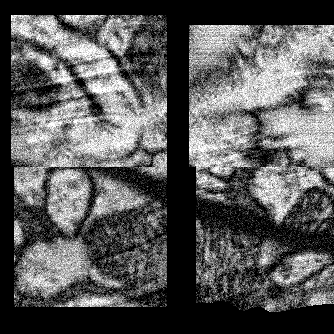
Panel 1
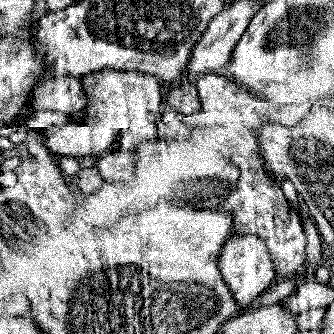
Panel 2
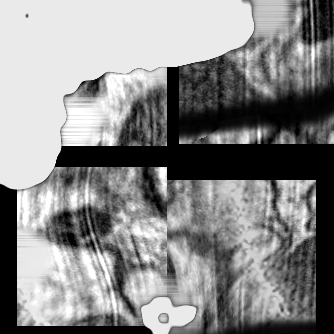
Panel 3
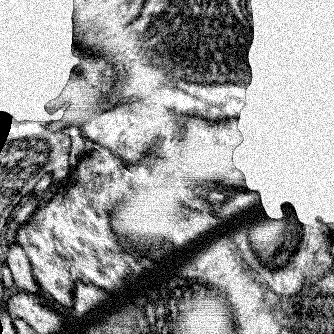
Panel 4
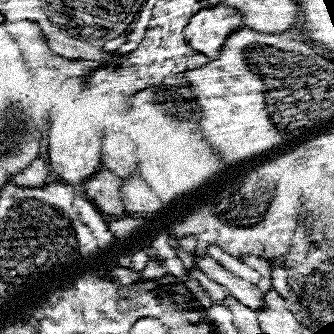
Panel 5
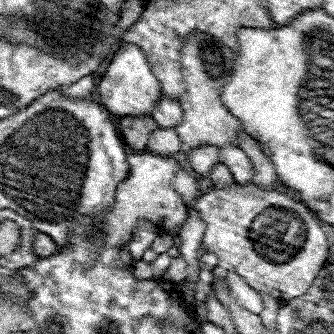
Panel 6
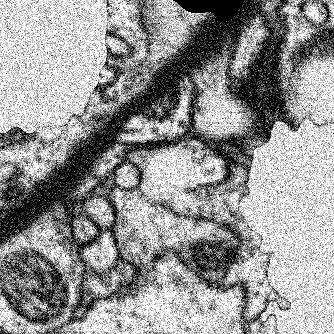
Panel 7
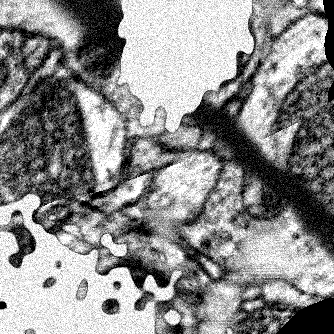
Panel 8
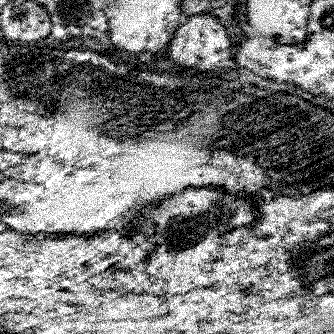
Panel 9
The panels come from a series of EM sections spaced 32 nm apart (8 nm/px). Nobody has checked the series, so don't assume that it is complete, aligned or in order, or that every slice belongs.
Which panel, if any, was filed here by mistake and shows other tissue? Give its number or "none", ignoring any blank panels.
9

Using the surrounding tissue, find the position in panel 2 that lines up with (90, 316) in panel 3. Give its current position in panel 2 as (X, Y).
(182, 281)

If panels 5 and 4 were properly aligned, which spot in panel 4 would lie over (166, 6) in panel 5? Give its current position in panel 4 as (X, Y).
(30, 252)

